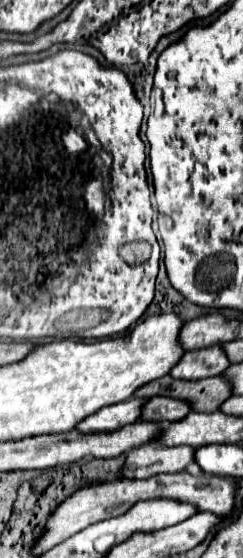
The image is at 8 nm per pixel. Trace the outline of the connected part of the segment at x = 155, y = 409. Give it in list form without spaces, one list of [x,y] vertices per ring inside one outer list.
[[[155,396],[143,408],[143,420],[153,420],[153,422],[161,422],[161,424],[177,422],[177,420],[183,420],[189,412],[191,412],[191,404],[185,400]]]

